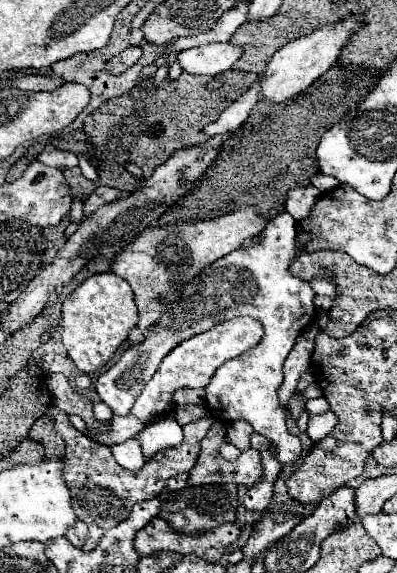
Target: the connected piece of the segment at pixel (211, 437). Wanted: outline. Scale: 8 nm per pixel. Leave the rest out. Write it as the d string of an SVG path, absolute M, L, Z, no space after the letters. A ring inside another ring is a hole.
M216 420L211 429L205 435L205 439L201 442L201 455L195 463L195 467L189 471L189 481L187 487L193 485L217 485L217 483L235 483L237 486L252 487L258 483L263 475L263 467L260 461L260 452L250 448L237 457L235 461L225 461L223 457L217 455L217 449L225 443L226 429L224 425Z

